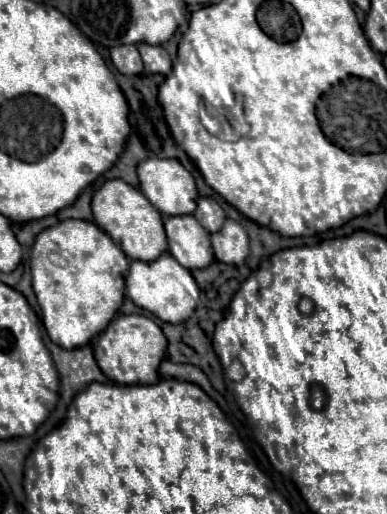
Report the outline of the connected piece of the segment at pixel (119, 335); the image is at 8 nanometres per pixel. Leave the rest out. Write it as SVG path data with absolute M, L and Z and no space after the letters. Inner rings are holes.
M118 315L104 333L94 343L94 357L98 361L98 367L110 377L112 381L120 385L152 385L158 377L158 367L162 359L166 357L168 341L162 333L162 329L148 319L146 315Z

